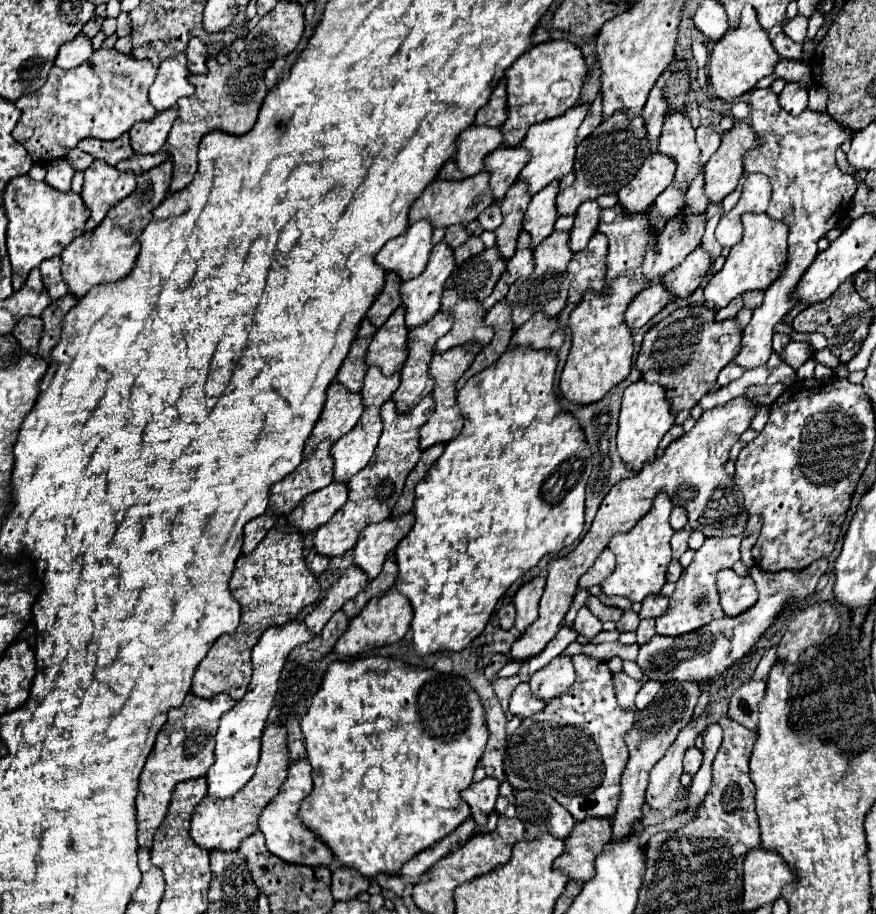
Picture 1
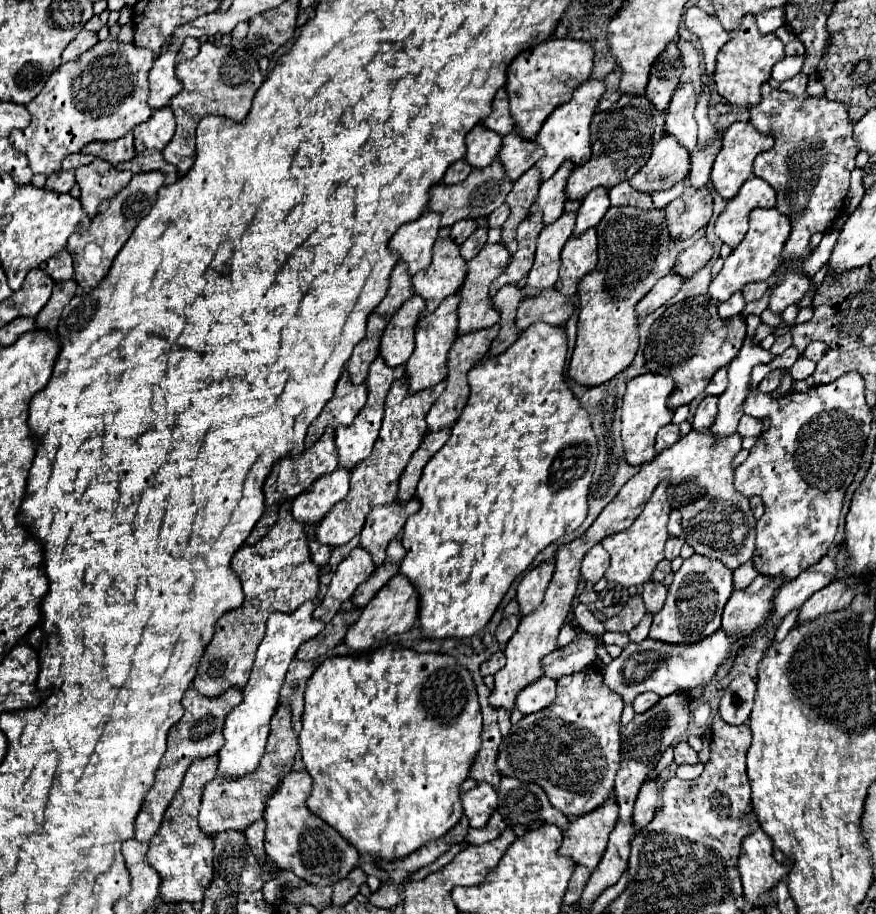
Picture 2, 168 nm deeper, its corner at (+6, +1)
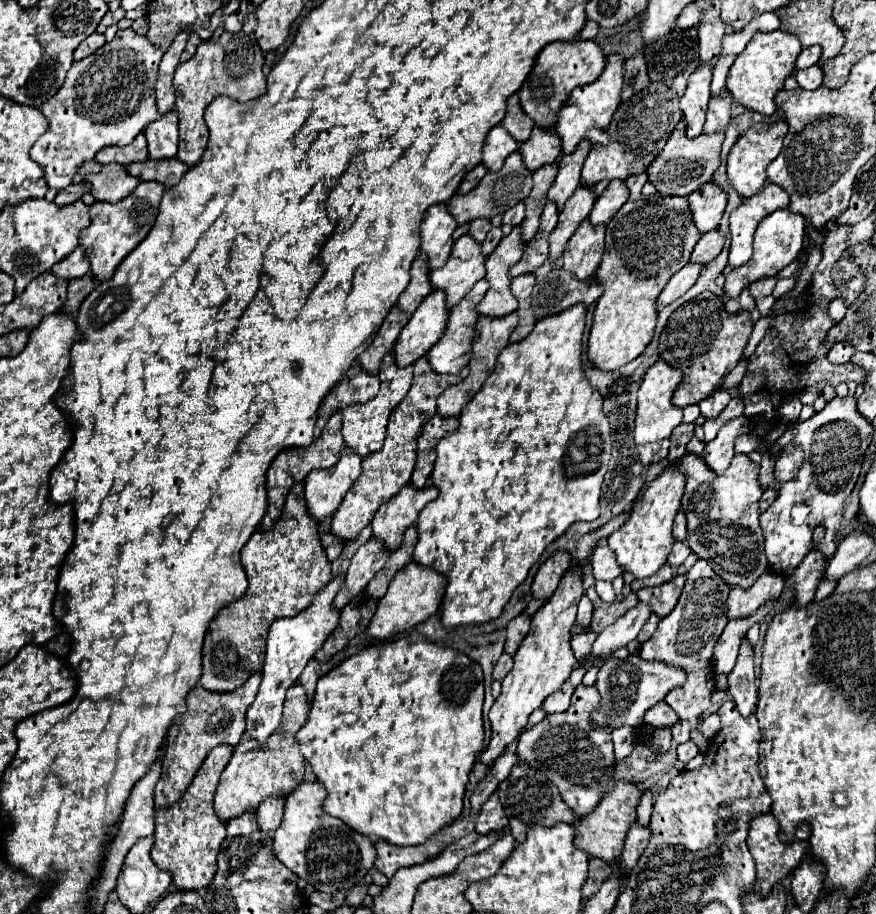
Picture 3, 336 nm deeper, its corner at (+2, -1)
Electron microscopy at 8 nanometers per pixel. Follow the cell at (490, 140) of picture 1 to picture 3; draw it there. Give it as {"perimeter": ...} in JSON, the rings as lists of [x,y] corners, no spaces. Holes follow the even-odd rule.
{"perimeter":[[[494,126],[486,140],[484,140],[484,148],[482,148],[482,164],[490,170],[496,172],[502,168],[504,160],[508,154],[512,154],[514,150],[518,150],[518,142],[502,128],[502,126]]]}

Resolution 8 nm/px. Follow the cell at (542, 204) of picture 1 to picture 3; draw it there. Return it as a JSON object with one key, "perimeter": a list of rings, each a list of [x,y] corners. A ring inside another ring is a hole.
{"perimeter":[[[582,142],[582,144],[578,144],[578,148],[572,154],[566,154],[560,158],[558,176],[552,184],[552,188],[548,190],[548,202],[558,204],[558,210],[562,210],[566,200],[576,192],[576,188],[580,184],[580,168],[582,168],[588,152],[590,152],[590,144]]]}

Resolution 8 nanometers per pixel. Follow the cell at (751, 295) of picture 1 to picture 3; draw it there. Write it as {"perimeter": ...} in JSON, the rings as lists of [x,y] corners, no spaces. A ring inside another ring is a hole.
{"perimeter":[[[770,278],[770,280],[756,280],[754,284],[750,284],[750,296],[752,298],[764,298],[764,296],[770,296],[774,286],[776,286],[778,278]]]}

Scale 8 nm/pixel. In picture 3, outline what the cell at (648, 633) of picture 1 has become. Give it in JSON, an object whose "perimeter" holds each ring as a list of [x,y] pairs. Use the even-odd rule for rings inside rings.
{"perimeter":[[[652,614],[652,616],[650,616],[650,620],[648,620],[648,622],[644,624],[642,632],[640,632],[640,634],[638,634],[638,638],[636,638],[636,640],[638,640],[640,644],[642,644],[642,642],[646,642],[646,640],[648,640],[648,638],[650,638],[650,636],[652,636],[652,634],[656,632],[656,626],[658,626],[658,620],[660,620],[660,618],[658,618],[656,614]]]}

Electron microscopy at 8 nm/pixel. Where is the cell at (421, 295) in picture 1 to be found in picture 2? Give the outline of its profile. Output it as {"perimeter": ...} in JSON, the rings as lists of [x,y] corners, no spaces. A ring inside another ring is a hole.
{"perimeter":[[[438,238],[432,264],[412,276],[414,292],[426,300],[422,316],[432,314],[444,298],[454,294],[462,286],[466,274],[466,260],[460,256],[460,246],[450,238]]]}

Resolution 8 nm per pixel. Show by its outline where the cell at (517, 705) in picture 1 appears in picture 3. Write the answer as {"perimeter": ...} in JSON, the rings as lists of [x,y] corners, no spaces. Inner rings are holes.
{"perimeter":[[[592,660],[588,666],[584,666],[584,668],[576,668],[576,670],[568,676],[568,680],[562,684],[562,688],[560,688],[558,692],[550,694],[550,696],[542,702],[542,708],[540,708],[540,710],[544,710],[546,714],[564,712],[564,710],[570,706],[570,696],[572,696],[574,688],[582,682],[582,676],[586,674],[586,670],[588,670],[592,664],[594,664],[594,660]]]}

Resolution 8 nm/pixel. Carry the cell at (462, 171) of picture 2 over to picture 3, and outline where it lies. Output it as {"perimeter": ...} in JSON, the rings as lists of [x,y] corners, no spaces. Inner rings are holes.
{"perimeter":[[[478,164],[476,168],[472,168],[472,170],[464,176],[464,180],[460,182],[460,186],[458,186],[458,194],[466,194],[466,192],[470,192],[470,190],[478,184],[478,180],[480,180],[484,174],[486,174],[486,168],[484,168],[482,164]]]}

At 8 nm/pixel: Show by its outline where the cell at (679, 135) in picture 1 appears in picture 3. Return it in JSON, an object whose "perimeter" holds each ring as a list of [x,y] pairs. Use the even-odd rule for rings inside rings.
{"perimeter":[[[712,66],[696,68],[696,72],[690,74],[684,96],[680,98],[688,138],[696,138],[702,134],[702,126],[706,120],[706,104],[710,100],[710,80],[712,80]]]}

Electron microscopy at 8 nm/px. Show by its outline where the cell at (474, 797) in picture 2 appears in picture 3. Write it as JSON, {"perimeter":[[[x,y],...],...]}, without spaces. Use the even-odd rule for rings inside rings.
{"perimeter":[[[492,794],[484,804],[476,820],[476,832],[478,834],[490,834],[494,830],[504,830],[508,824],[508,818],[502,810],[502,804],[496,794]]]}

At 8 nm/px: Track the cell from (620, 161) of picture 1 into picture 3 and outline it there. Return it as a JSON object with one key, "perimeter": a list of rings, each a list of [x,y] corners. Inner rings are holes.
{"perimeter":[[[650,84],[644,92],[634,94],[630,100],[624,100],[612,116],[608,126],[610,144],[592,148],[584,166],[582,166],[582,186],[592,188],[602,180],[626,180],[632,174],[646,172],[648,164],[662,152],[670,132],[682,120],[682,110],[678,98],[664,84]]]}

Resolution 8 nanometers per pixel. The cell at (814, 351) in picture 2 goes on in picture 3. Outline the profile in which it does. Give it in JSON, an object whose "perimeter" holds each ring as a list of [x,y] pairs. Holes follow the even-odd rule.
{"perimeter":[[[838,342],[830,348],[830,352],[826,354],[826,360],[832,364],[844,364],[850,360],[852,354],[854,354],[854,348],[848,342]]]}

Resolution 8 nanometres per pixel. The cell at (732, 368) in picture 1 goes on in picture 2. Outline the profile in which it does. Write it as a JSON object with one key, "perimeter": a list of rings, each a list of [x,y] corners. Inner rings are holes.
{"perimeter":[[[720,370],[718,374],[714,374],[714,378],[710,380],[710,384],[706,386],[704,394],[706,396],[720,396],[724,394],[728,388],[728,372],[726,370]]]}

